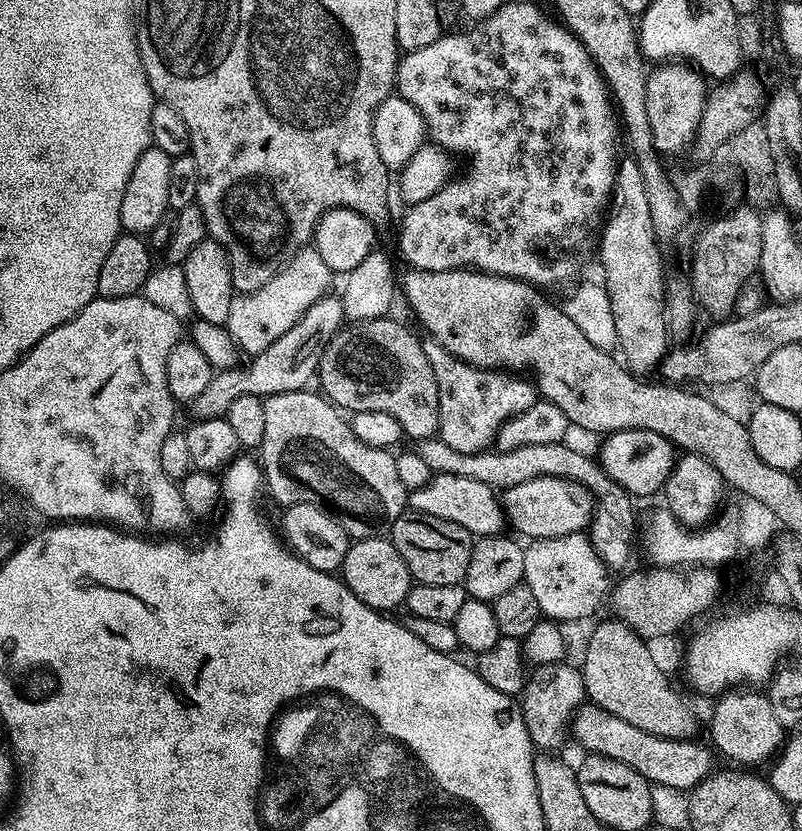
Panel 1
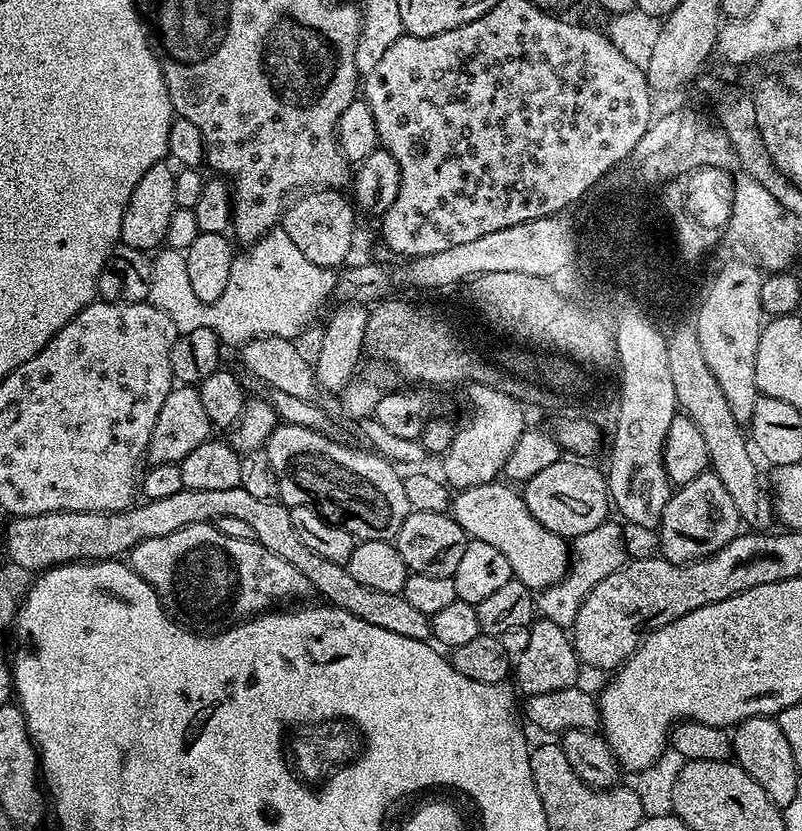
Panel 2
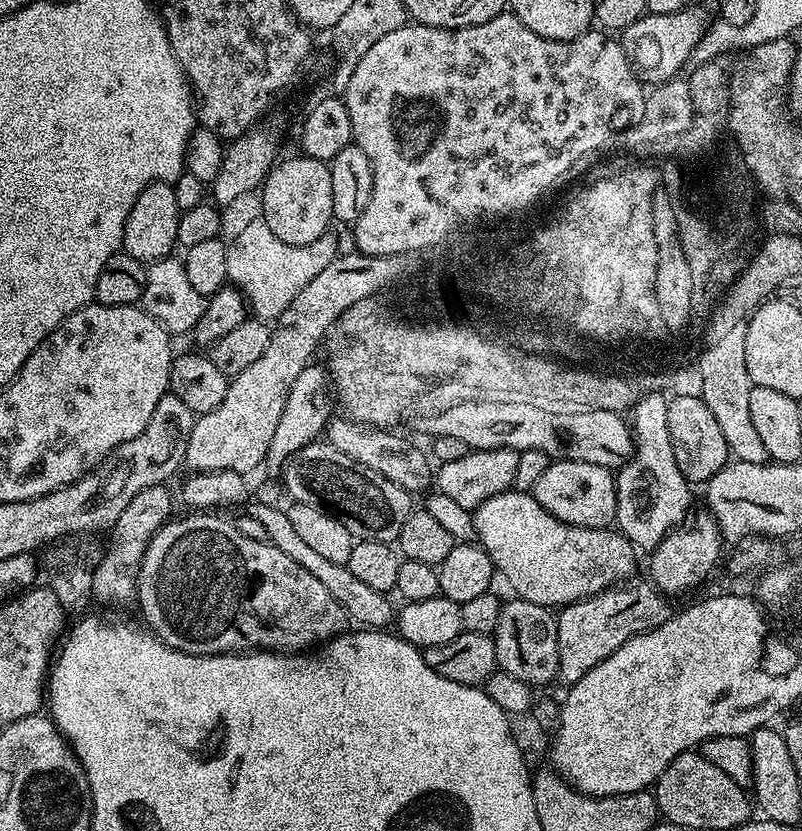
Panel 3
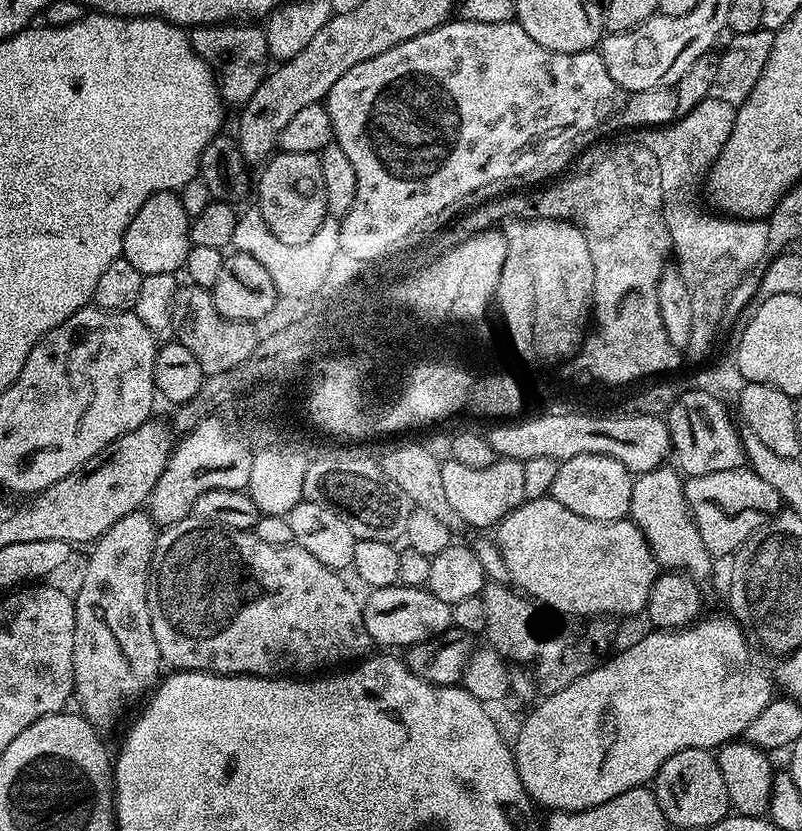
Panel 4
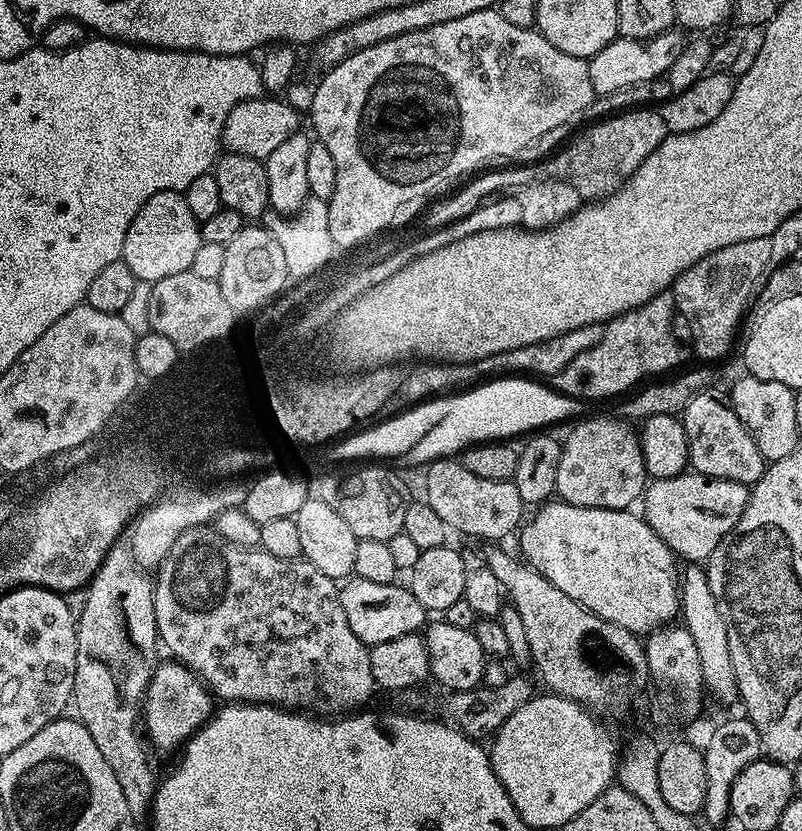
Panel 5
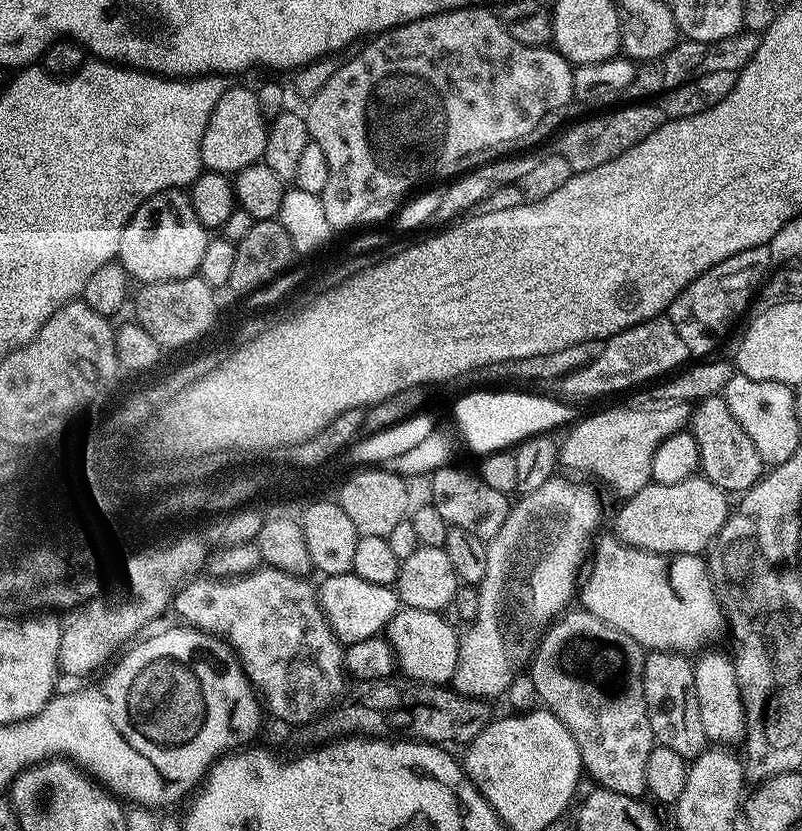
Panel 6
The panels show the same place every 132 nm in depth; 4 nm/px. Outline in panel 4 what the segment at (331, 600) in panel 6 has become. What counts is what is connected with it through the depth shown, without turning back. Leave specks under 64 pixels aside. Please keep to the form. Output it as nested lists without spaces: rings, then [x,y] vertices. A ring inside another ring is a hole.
[[[427,587],[374,588],[367,595],[362,600],[364,621],[370,638],[377,645],[389,644],[392,648],[404,650],[411,645],[421,644],[423,640],[439,638],[453,627],[452,605],[442,602],[442,598],[434,598]]]

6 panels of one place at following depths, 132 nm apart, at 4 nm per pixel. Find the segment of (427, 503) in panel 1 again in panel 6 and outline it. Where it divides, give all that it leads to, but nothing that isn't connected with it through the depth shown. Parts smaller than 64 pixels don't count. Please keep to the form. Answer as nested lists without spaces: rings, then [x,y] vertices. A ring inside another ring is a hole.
[[[609,538],[600,548],[600,557],[596,560],[592,581],[584,588],[583,611],[602,618],[602,622],[618,626],[622,634],[630,634],[630,638],[634,638],[634,642],[638,642],[645,650],[699,653],[711,645],[708,643],[719,634],[724,622],[726,624],[726,612],[718,599],[718,588],[713,581],[709,561],[703,560],[704,558],[700,554],[662,556],[658,552],[630,548],[615,538]]]

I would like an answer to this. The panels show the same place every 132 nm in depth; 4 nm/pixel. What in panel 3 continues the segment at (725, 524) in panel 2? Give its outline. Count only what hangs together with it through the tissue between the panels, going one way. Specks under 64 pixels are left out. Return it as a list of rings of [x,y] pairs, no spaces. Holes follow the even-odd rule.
[[[701,510],[695,516],[696,513],[685,520],[679,528],[668,532],[666,538],[662,538],[660,545],[650,552],[652,561],[648,564],[647,575],[651,584],[669,598],[675,598],[683,592],[690,591],[691,588],[698,587],[715,570],[716,563],[720,560],[722,537],[718,522],[707,510]]]

